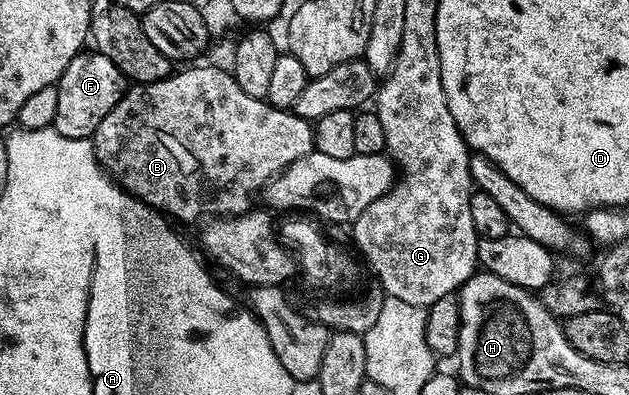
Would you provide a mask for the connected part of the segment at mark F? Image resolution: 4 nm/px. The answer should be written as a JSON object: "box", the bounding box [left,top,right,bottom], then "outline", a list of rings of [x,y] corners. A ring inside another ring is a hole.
{"box":[52,52,126,139],"outline":[[[81,52],[74,56],[74,60],[70,60],[66,72],[62,72],[55,87],[58,92],[58,109],[54,111],[52,129],[67,138],[91,139],[98,124],[106,120],[106,112],[110,112],[110,108],[122,100],[126,79],[114,60],[106,60],[106,56],[95,52]]]}

